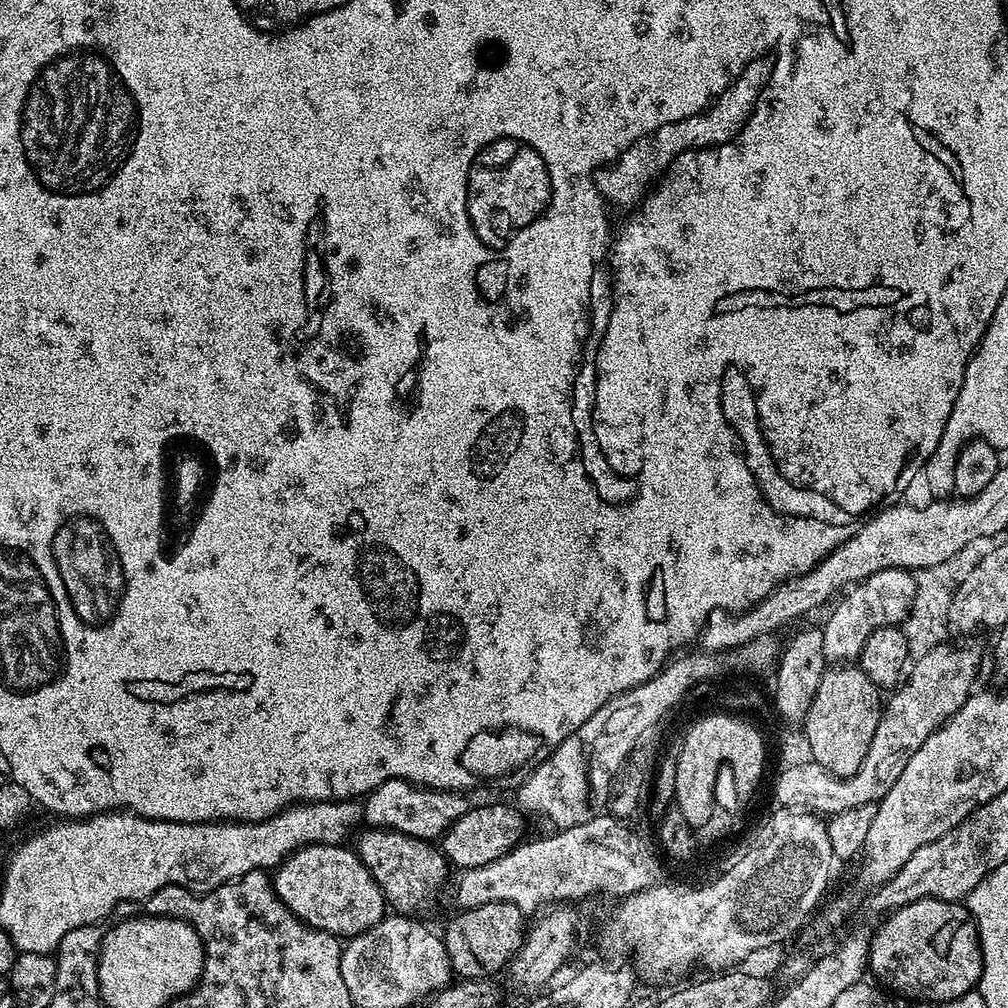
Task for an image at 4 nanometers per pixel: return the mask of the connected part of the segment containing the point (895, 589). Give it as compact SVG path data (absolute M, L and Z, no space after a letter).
M906 568L878 570L870 574L870 578L861 580L859 584L853 584L831 605L833 608L828 621L823 621L822 650L825 661L836 666L859 661L862 646L866 646L866 638L870 638L874 630L895 628L903 624L911 603L914 602L914 592L915 578Z

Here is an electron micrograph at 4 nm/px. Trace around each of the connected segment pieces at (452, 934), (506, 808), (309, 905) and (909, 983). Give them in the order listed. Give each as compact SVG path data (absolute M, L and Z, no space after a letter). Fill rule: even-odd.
M494 901L476 908L457 911L457 916L442 932L446 954L453 973L461 980L482 980L495 977L509 967L516 951L524 945L526 916L510 902ZM525 920L525 924L524 924Z
M480 804L477 808L476 805L469 807L468 812L462 814L458 822L454 822L454 826L445 830L438 841L438 847L453 869L465 870L486 866L525 839L525 817L519 808L508 804Z
M308 844L281 860L274 869L272 886L276 890L276 899L289 908L300 920L323 932L331 932L337 938L351 938L370 930L386 915L384 895L380 893L378 882L366 870L351 847L339 844Z
M919 900L887 913L881 920L884 921L880 929L870 936L868 972L876 975L875 979L889 993L905 1001L925 1000L939 1006L979 985L982 974L980 936L963 903Z

